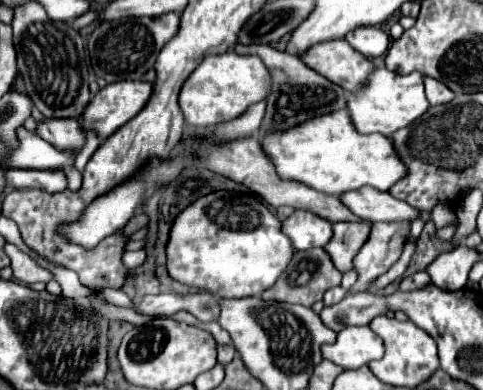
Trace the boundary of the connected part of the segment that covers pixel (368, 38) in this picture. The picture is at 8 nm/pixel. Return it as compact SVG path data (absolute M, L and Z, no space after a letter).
M358 27L358 31L350 31L346 41L366 57L380 57L388 51L390 37L380 27Z

